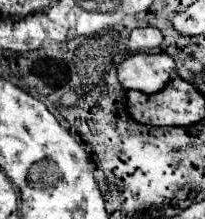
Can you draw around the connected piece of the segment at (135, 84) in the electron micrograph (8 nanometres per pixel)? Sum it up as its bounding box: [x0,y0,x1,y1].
[118,53,176,95]

